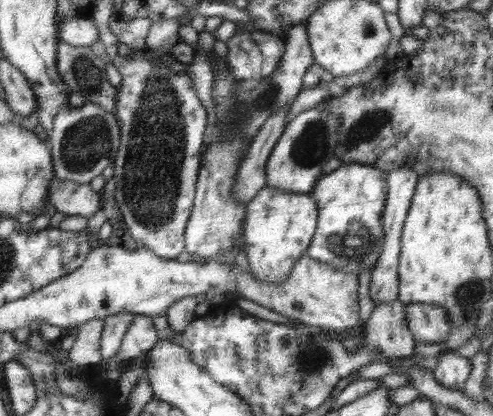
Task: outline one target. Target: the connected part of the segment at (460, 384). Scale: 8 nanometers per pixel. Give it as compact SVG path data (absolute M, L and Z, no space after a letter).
M445 350L438 356L439 363L432 371L437 382L447 388L464 388L465 380L469 378L470 360L459 356L452 350Z

